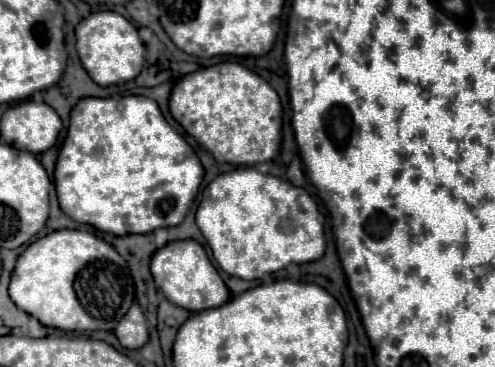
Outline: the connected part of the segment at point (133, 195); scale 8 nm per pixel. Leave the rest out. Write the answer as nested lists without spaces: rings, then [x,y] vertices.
[[[143,95],[81,99],[71,111],[67,139],[55,165],[55,187],[61,211],[77,223],[93,225],[111,235],[151,233],[159,227],[179,225],[197,197],[203,167],[193,147],[163,119],[159,105]]]

